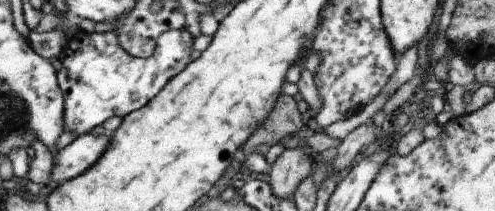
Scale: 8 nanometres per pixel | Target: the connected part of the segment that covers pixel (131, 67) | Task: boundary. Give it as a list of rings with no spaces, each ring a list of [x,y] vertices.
[[[116,29],[108,32],[76,33],[72,36],[62,57],[63,68],[58,72],[66,96],[66,130],[77,136],[91,134],[97,126],[105,124],[109,118],[125,118],[136,110],[141,110],[151,100],[163,92],[163,89],[181,74],[194,60],[195,36],[185,29],[173,29],[165,32],[159,39],[157,52],[151,58],[137,58],[125,50],[121,36]]]

